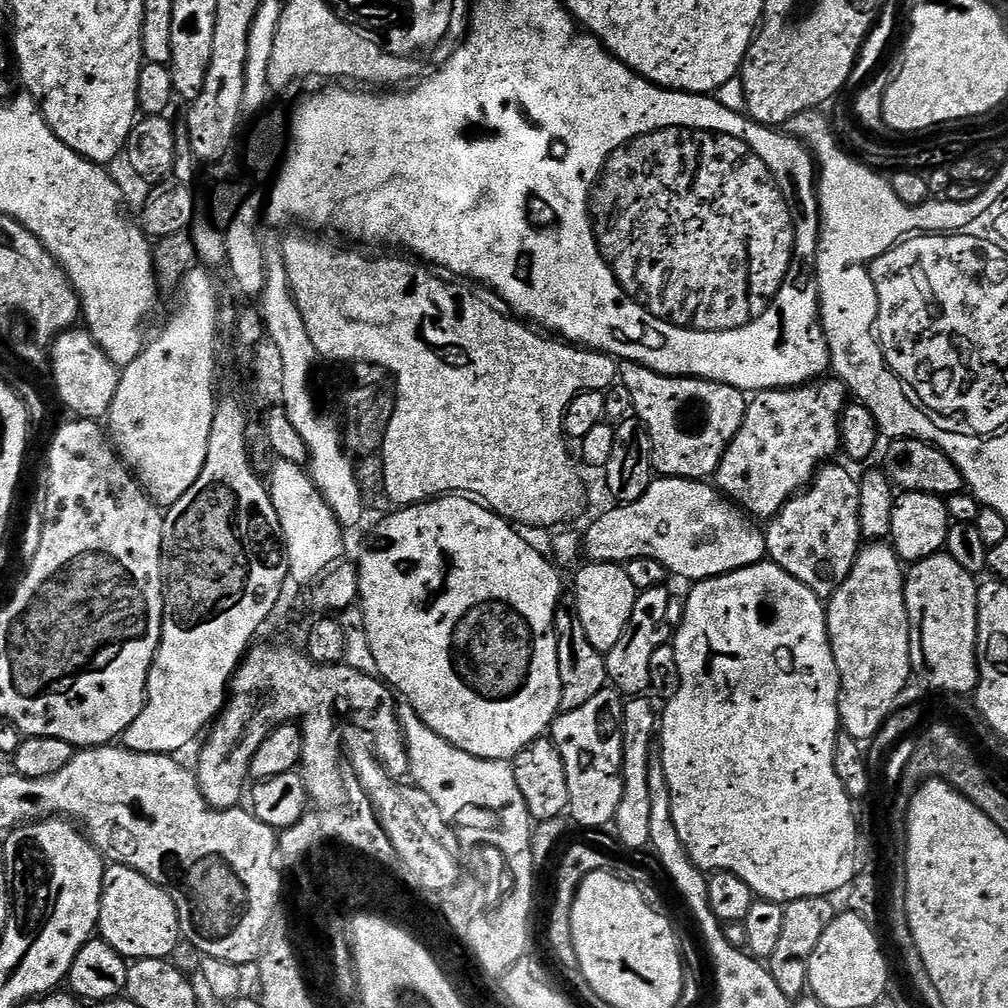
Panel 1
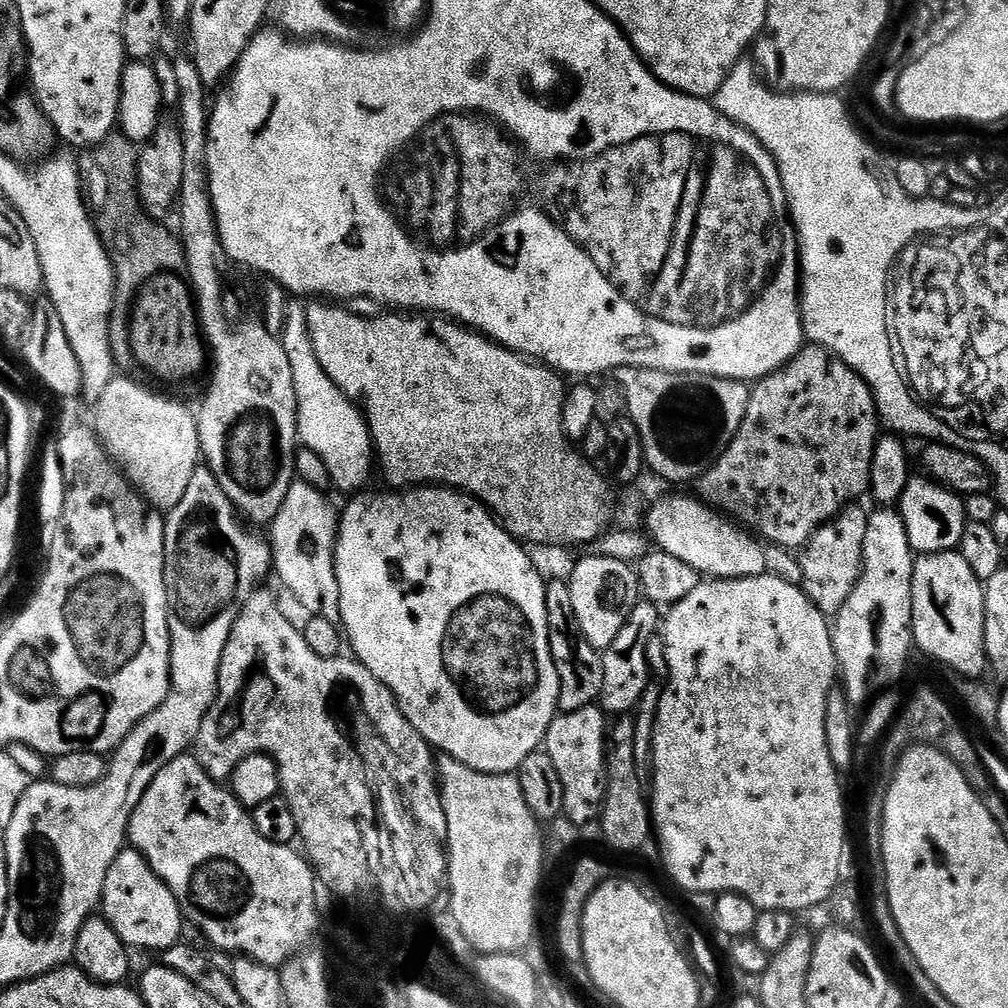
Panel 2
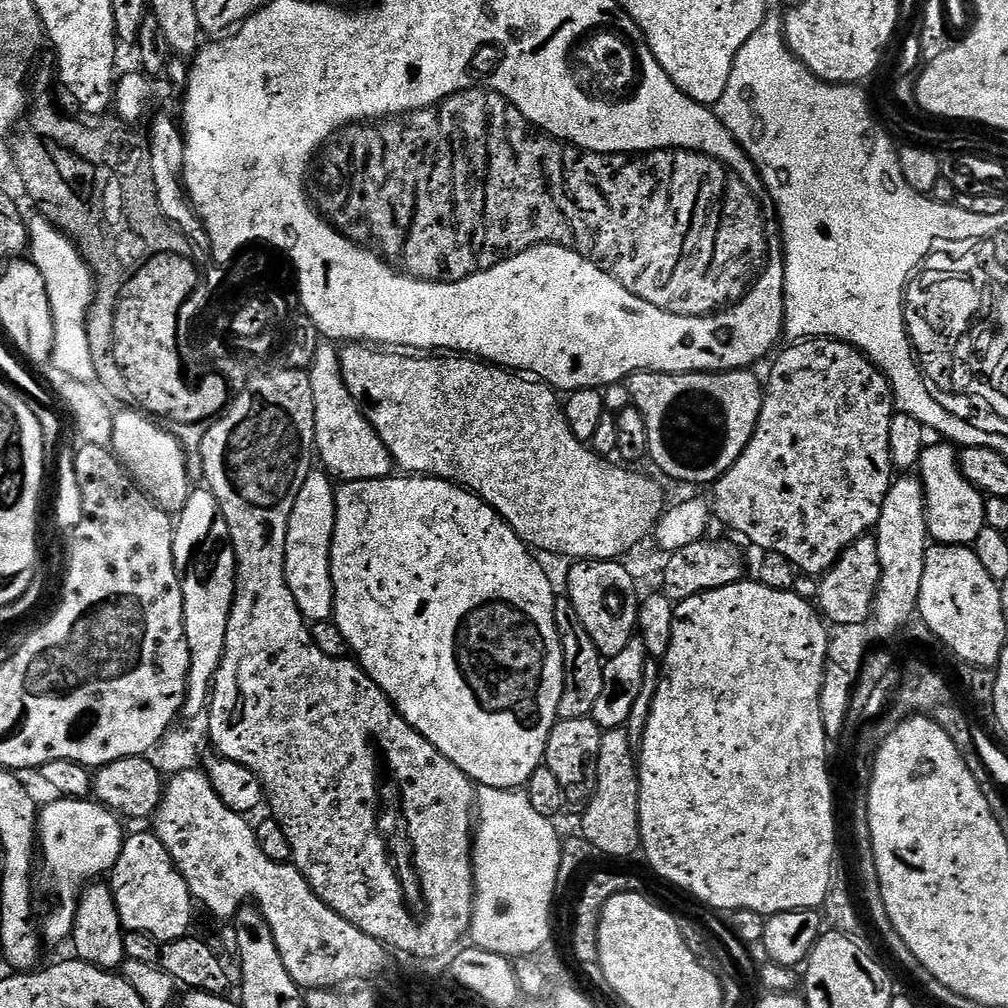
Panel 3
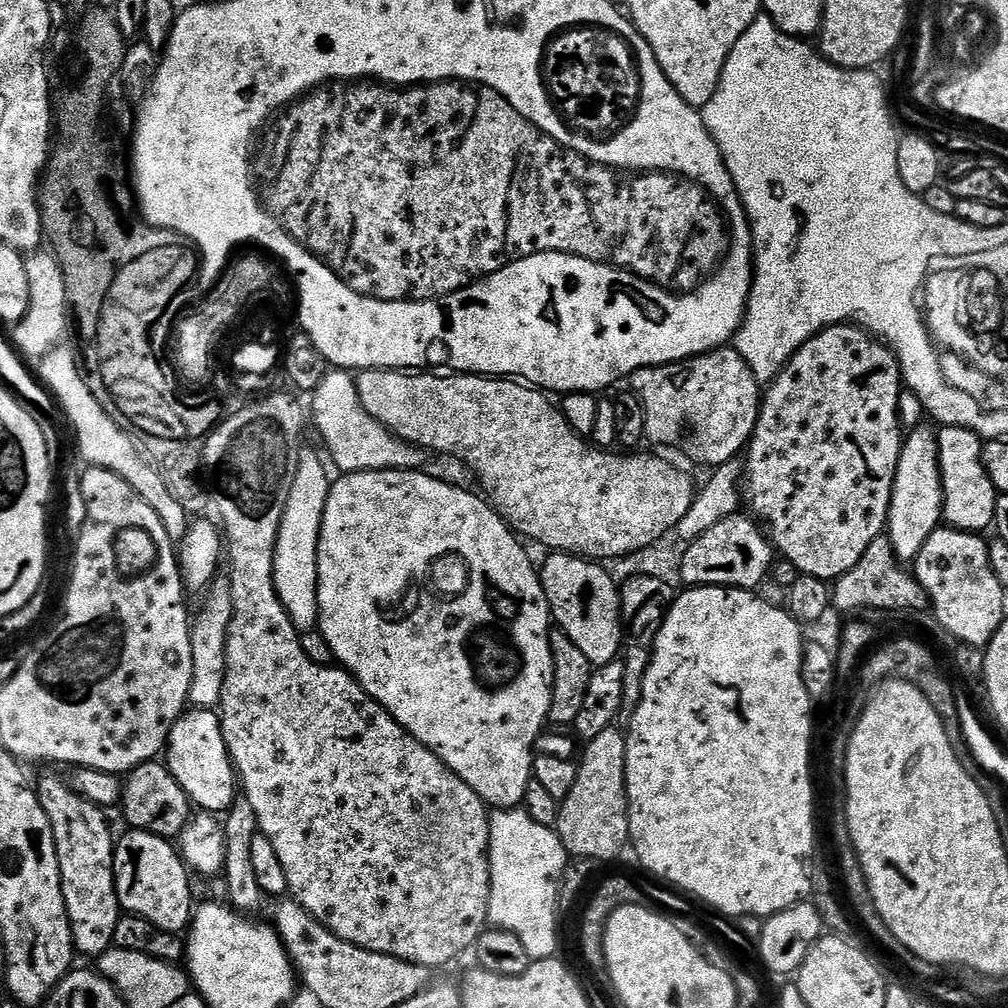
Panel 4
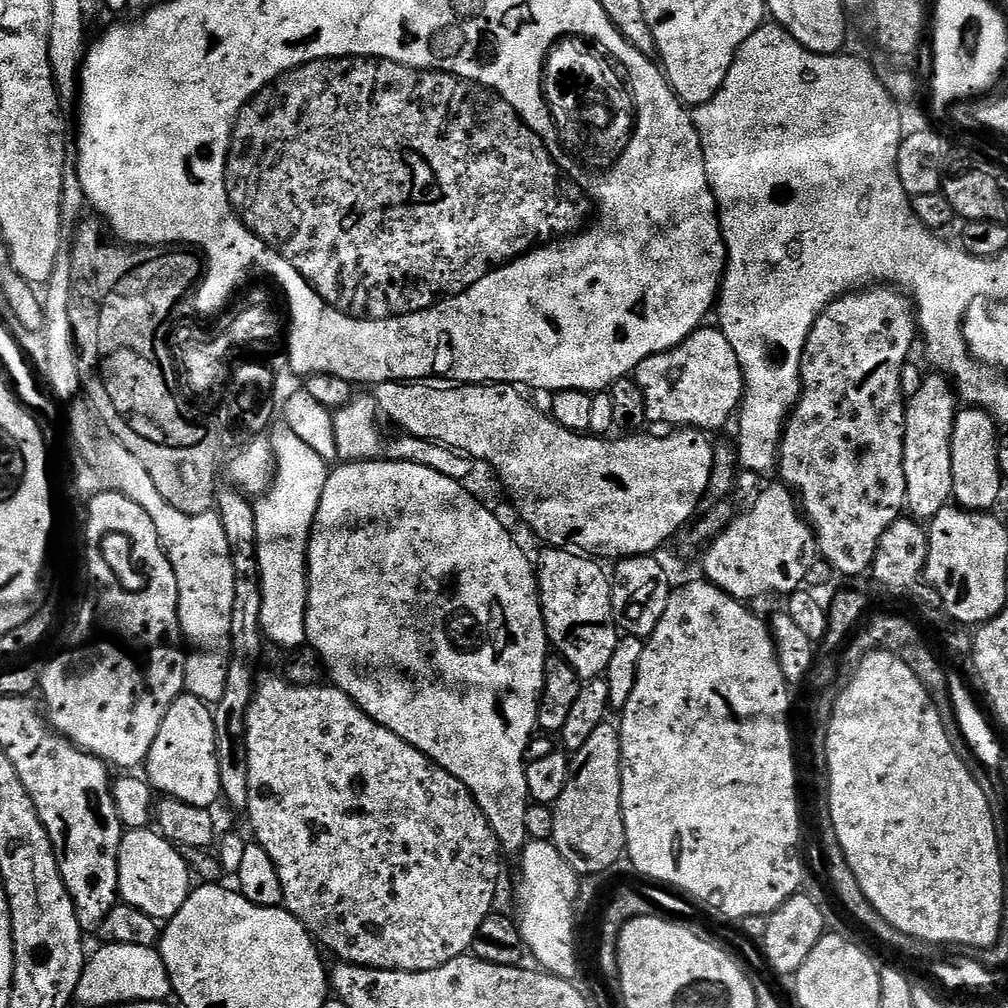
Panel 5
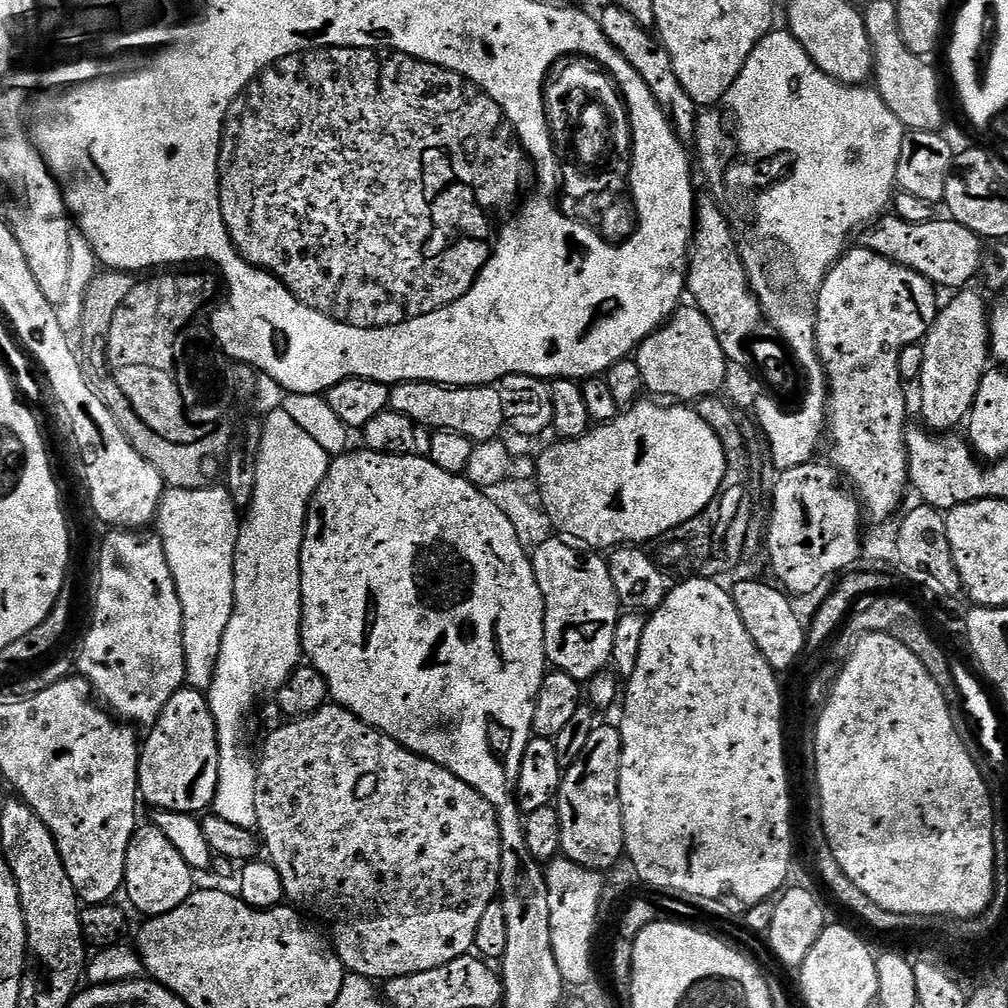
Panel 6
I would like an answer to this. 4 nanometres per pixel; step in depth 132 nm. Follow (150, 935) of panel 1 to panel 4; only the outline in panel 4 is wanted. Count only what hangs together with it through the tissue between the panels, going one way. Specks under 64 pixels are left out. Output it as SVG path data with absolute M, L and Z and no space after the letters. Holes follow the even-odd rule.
M128 830L125 833L121 840L119 837L116 844L116 893L120 899L121 909L125 913L146 918L151 924L167 932L183 933L191 925L194 915L188 865L184 863L181 853L162 837L135 830Z

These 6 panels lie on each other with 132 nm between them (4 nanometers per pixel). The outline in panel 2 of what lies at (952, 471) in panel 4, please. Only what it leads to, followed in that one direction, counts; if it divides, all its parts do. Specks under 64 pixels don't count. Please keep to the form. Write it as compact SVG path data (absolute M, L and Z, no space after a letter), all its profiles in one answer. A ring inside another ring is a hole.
M913 475L909 479L898 505L913 553L950 552L959 549L969 524L969 518L964 512L964 500L952 489L937 484L927 475L919 475Z

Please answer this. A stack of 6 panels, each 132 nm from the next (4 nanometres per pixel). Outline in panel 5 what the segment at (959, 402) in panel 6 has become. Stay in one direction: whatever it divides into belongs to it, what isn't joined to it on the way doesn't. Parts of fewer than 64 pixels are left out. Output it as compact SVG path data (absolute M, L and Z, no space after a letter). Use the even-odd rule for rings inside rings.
M925 375L921 390L918 394L907 397L904 409L904 473L908 491L906 508L920 522L931 521L938 510L949 507L953 499L952 431L958 411L957 393L954 388L952 393L947 375L932 375L936 376Z

